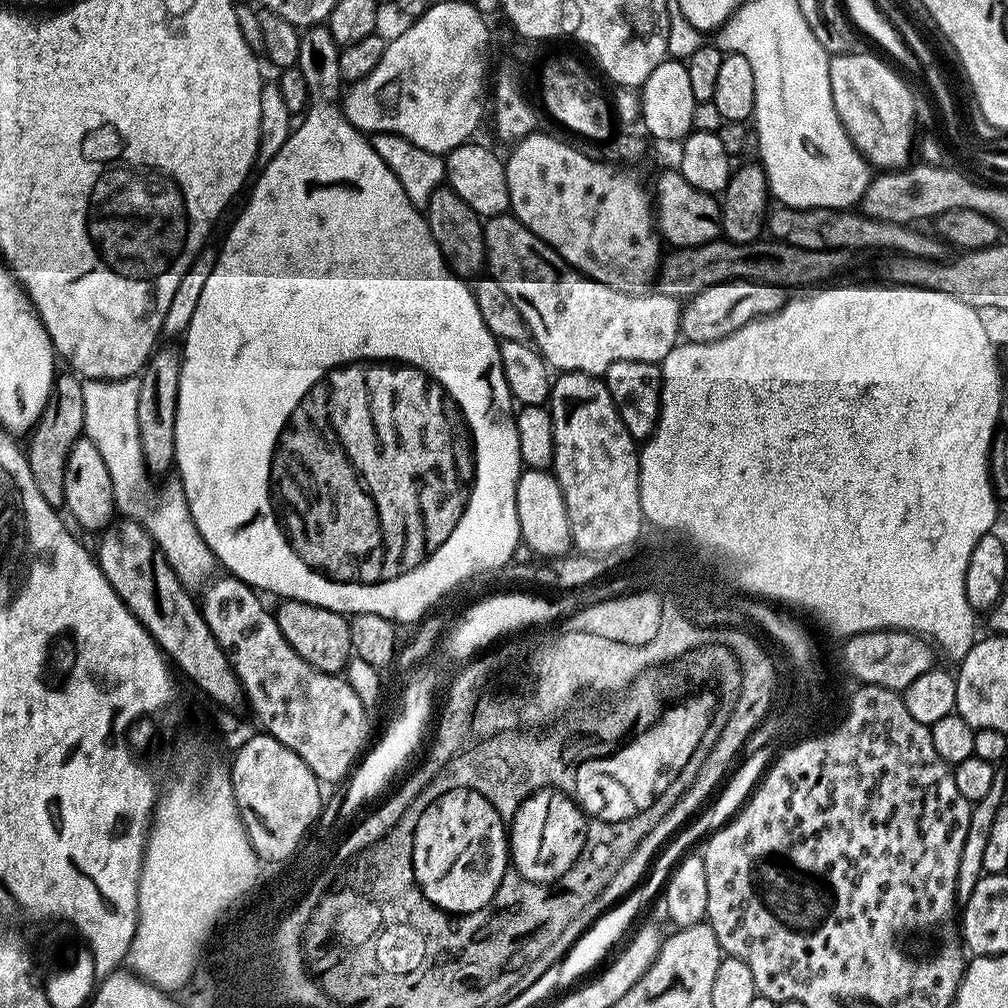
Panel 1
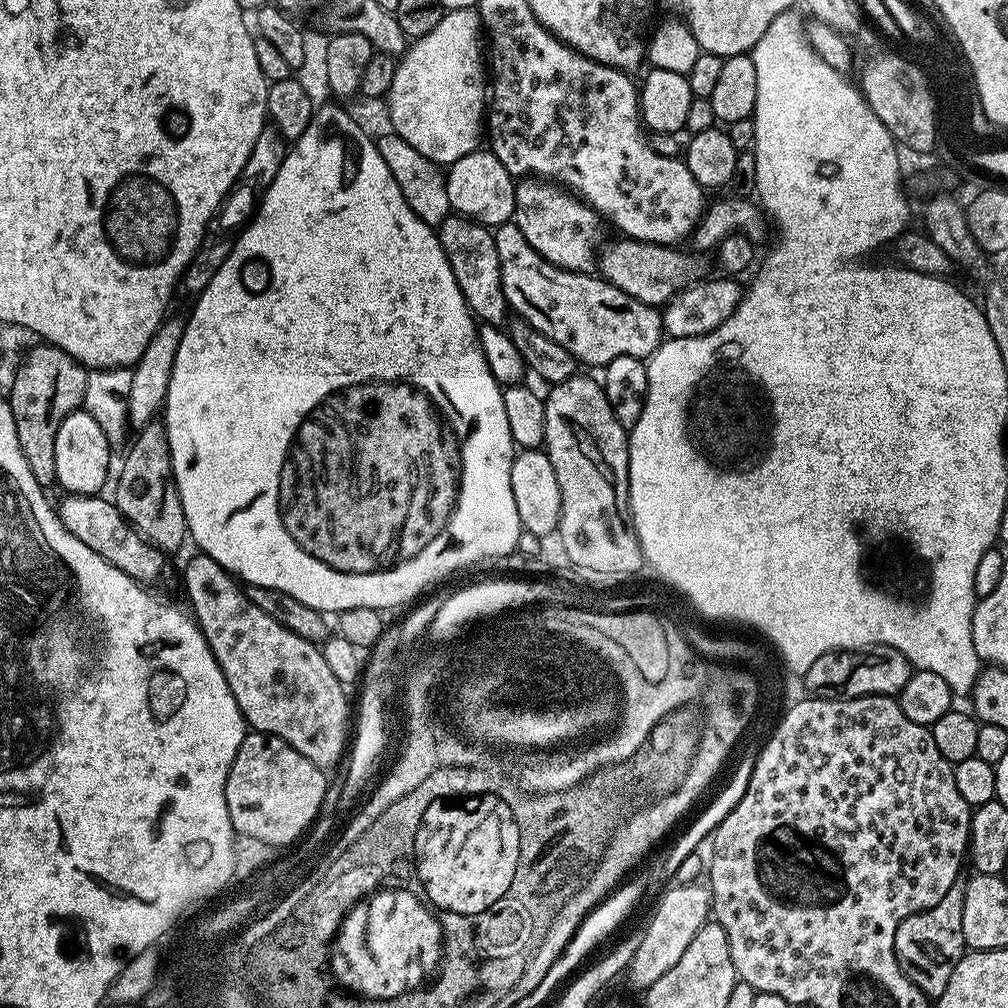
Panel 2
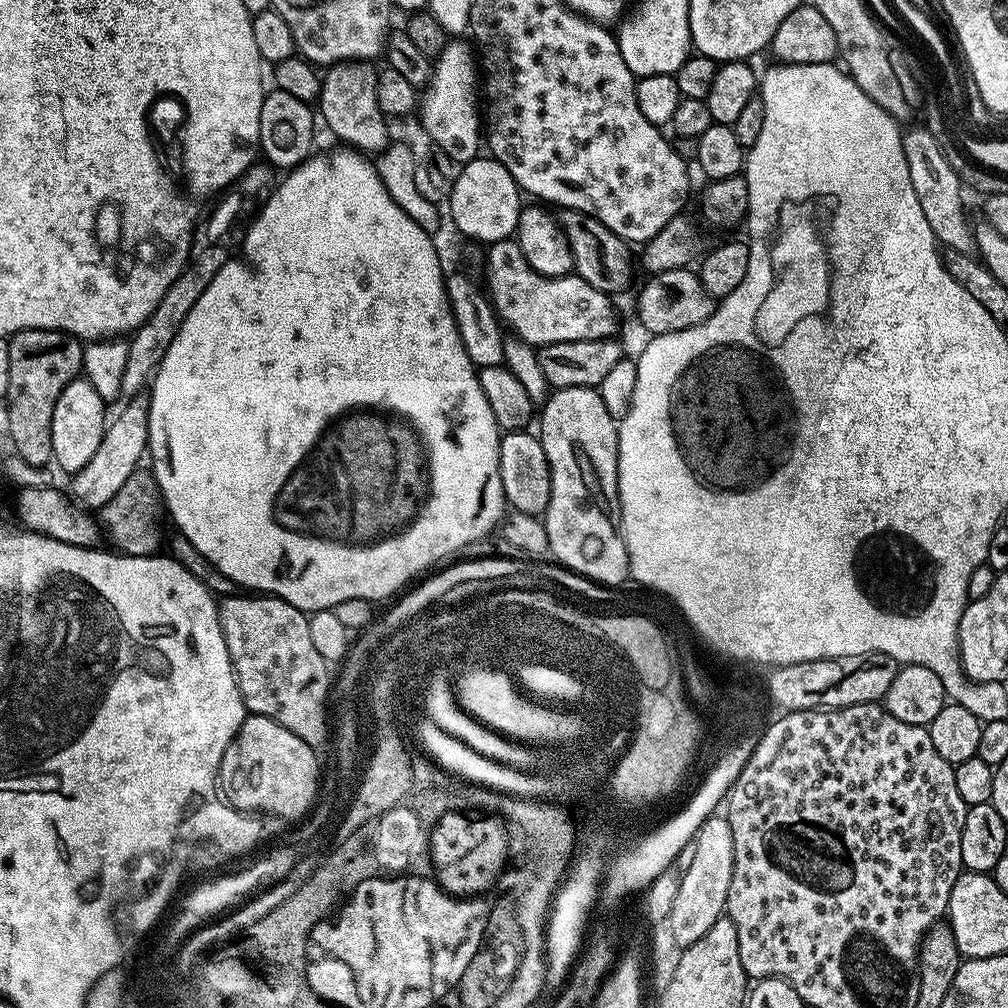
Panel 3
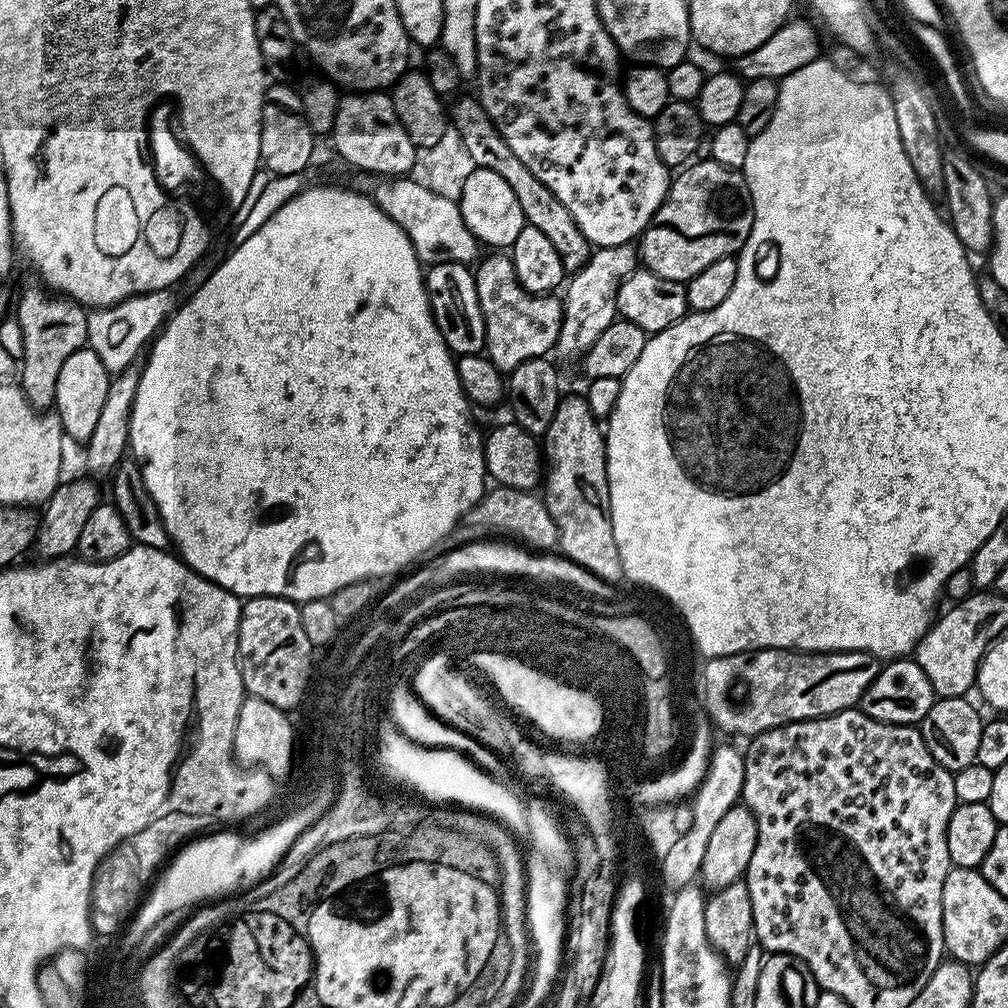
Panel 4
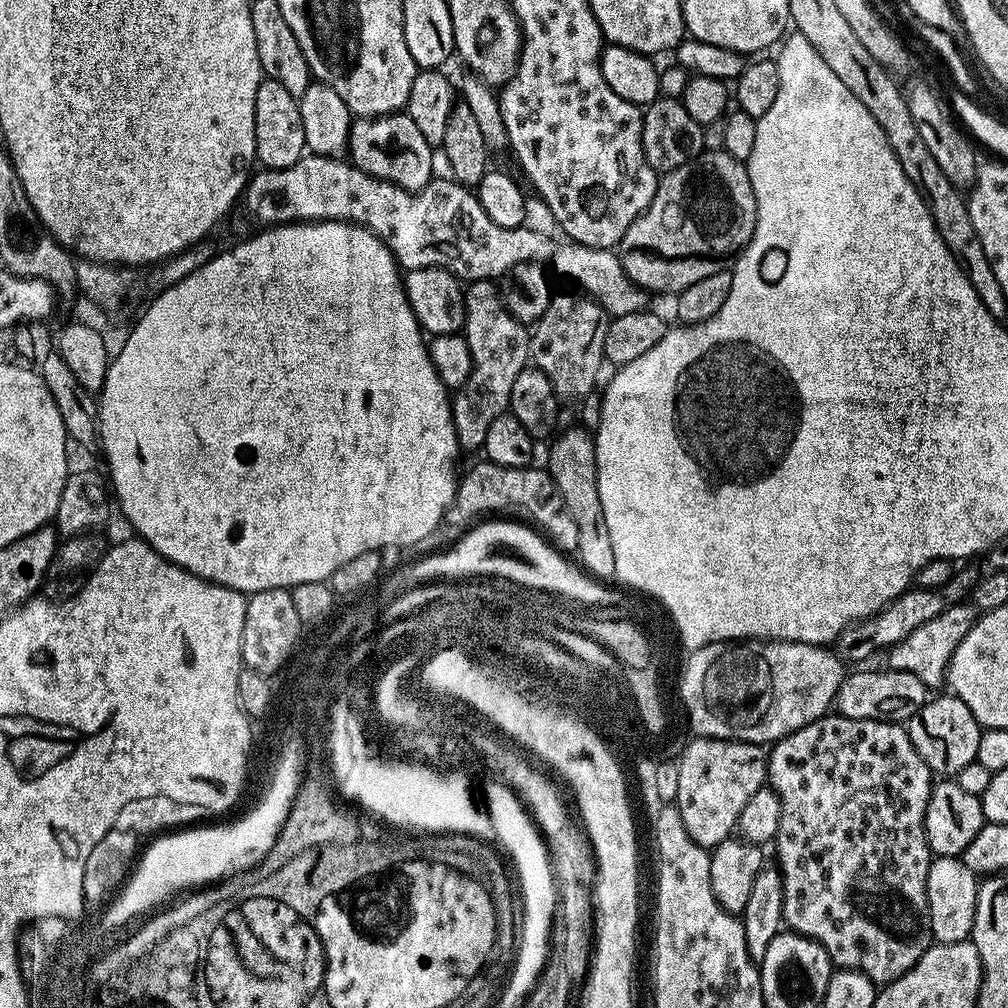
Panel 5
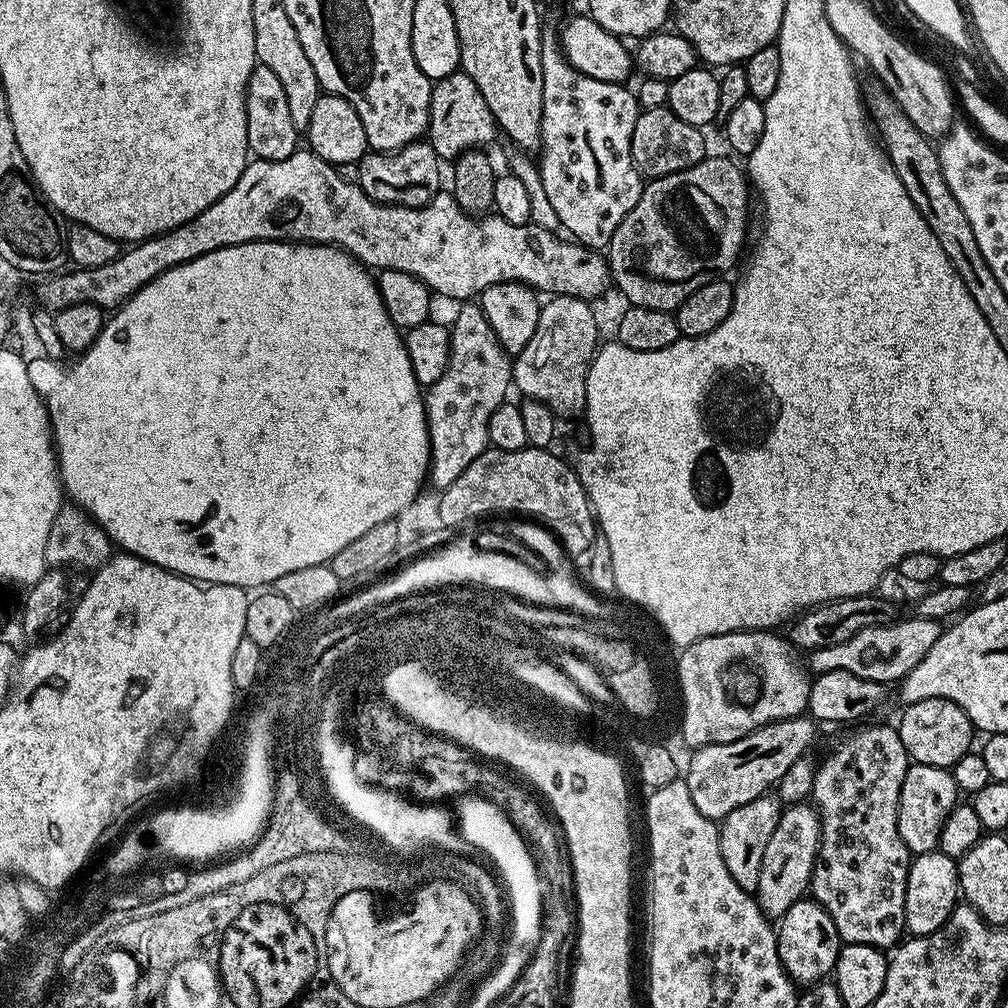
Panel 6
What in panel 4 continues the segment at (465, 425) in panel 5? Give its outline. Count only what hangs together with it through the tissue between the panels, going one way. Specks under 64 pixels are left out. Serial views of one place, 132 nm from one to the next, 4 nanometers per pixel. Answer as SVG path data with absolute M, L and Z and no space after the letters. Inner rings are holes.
M485 255L474 268L478 306L482 306L486 326L484 347L495 368L507 374L513 372L522 361L533 360L536 356L547 357L555 349L564 306L555 295L527 292L518 282L511 255L488 255L492 256Z

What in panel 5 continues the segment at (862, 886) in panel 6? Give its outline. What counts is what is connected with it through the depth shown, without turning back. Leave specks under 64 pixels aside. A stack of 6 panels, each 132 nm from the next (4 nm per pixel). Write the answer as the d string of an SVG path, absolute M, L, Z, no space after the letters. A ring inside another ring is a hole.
M825 714L794 730L789 736L783 736L775 741L768 752L767 783L773 792L780 798L780 821L774 847L776 856L780 859L778 869L780 879L784 884L784 918L783 923L791 931L799 932L801 936L808 936L811 940L817 940L828 951L828 957L832 959L837 969L854 968L858 972L864 972L862 962L858 962L858 914L856 914L856 886L864 886L870 890L882 888L882 882L890 882L890 886L900 888L904 894L908 894L914 902L928 904L926 898L926 874L933 862L933 854L928 848L928 839L924 833L924 811L928 805L928 799L932 793L934 773L926 766L926 762L914 750L914 742L910 742L907 727L900 724L889 724L886 720L859 720L858 718L846 718L839 714Z

